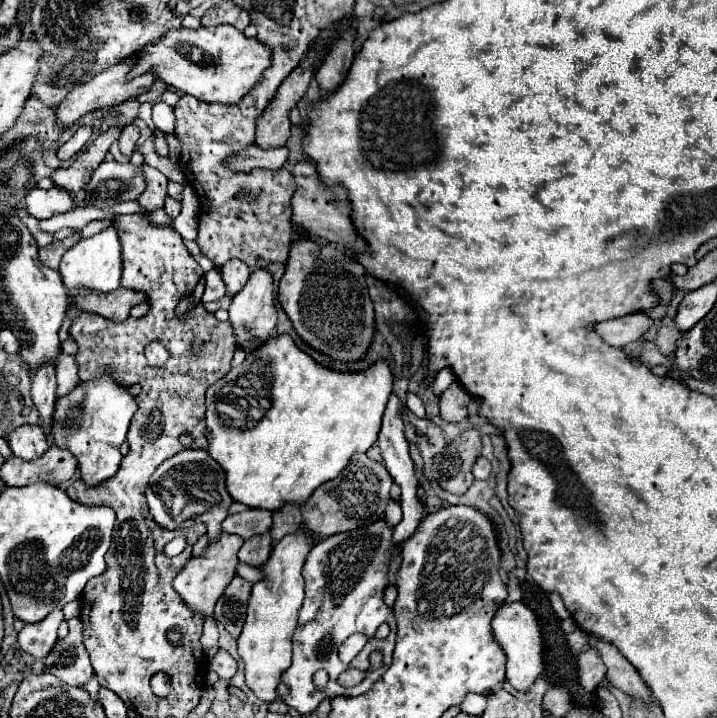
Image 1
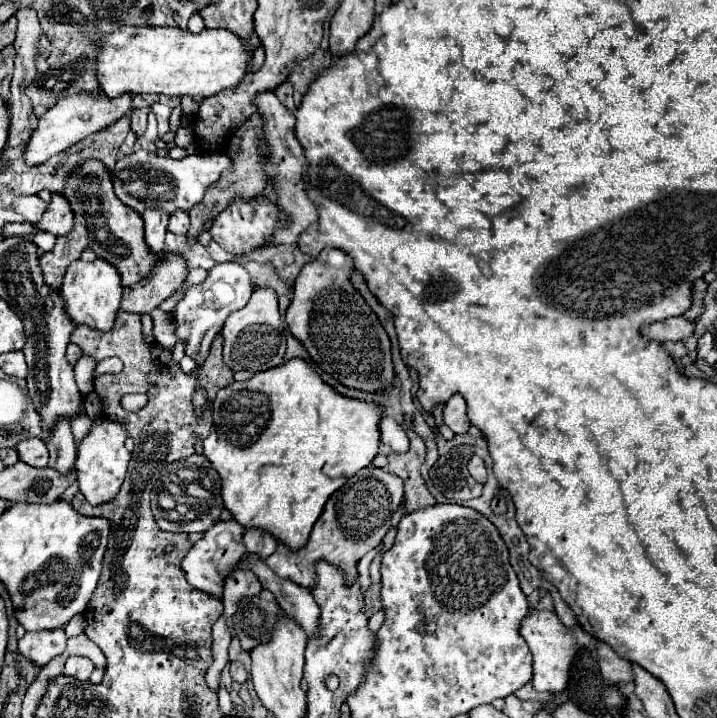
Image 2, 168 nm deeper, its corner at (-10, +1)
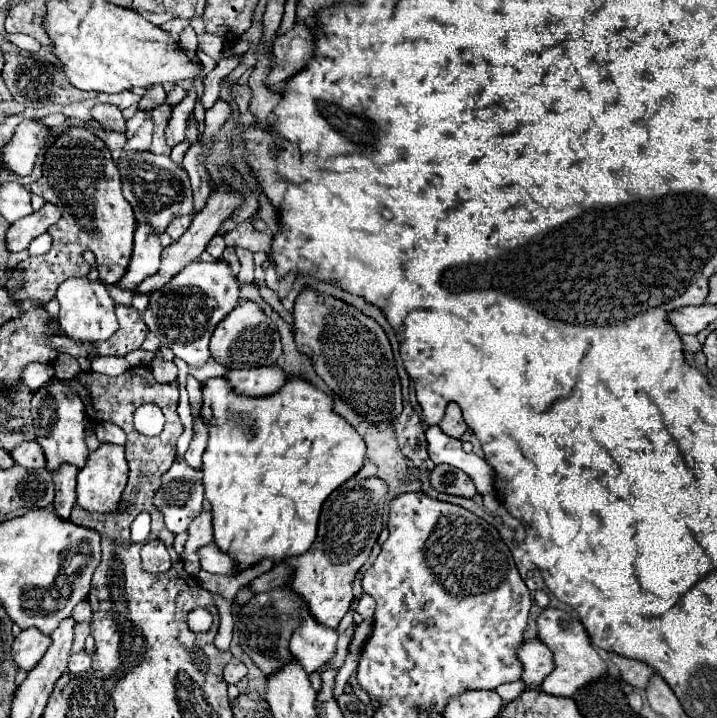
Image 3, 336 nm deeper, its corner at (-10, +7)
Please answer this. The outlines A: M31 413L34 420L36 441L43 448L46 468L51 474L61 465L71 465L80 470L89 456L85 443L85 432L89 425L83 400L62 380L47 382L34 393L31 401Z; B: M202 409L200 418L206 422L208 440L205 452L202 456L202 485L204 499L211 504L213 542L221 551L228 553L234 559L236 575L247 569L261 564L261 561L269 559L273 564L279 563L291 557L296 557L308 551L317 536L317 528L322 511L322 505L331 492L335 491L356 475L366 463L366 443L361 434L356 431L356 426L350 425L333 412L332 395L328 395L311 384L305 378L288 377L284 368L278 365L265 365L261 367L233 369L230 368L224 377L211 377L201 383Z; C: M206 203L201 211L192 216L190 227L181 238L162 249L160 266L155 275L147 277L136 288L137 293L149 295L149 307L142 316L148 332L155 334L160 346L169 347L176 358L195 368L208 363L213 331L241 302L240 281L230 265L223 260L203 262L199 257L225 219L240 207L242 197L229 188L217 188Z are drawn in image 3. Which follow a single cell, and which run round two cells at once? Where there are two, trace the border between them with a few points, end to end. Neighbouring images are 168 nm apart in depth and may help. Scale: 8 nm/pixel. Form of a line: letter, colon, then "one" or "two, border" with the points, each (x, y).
A: one
B: two, border (289, 377), (277, 391), (258, 397), (235, 393), (223, 378)
C: two, border (198, 259), (189, 262), (166, 283), (148, 294)

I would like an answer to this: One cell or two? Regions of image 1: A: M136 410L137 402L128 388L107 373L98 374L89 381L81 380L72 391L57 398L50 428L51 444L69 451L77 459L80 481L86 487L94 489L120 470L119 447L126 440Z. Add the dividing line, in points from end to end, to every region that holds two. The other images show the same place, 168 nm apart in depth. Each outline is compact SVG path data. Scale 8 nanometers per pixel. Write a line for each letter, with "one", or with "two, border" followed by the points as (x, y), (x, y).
A: one

